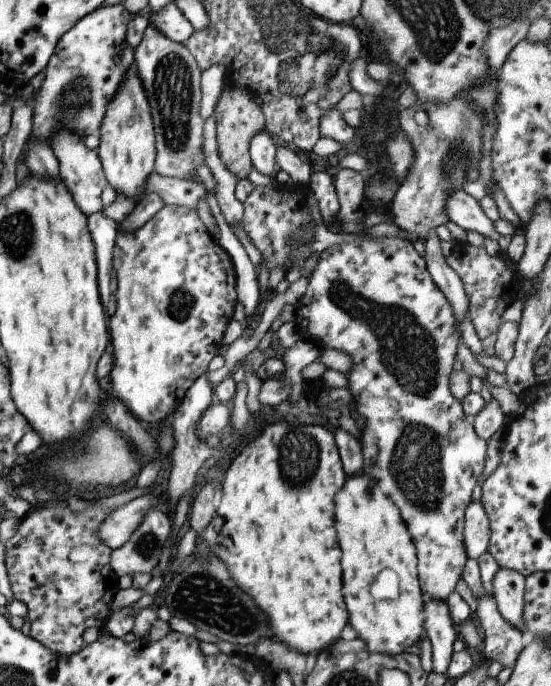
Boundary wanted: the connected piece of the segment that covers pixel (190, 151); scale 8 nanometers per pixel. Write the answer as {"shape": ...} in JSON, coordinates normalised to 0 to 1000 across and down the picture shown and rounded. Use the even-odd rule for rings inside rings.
{"shape":[[[269,35],[258,60],[245,70],[243,96],[260,120],[281,187],[281,249],[296,258],[348,261],[356,245],[370,238],[372,175],[363,166],[365,111],[352,80],[336,64],[312,61],[279,35]]]}

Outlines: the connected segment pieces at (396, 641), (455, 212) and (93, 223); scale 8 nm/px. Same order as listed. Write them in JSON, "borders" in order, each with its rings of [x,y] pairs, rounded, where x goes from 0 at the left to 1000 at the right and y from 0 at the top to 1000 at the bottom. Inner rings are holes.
{"borders":[[[[646,691],[632,697],[628,706],[613,714],[606,752],[613,790],[621,799],[621,866],[628,875],[639,915],[650,921],[650,927],[664,936],[668,948],[675,950],[715,955],[751,948],[762,930],[773,926],[771,872],[757,831],[755,793],[740,778],[740,767],[730,758],[722,738],[708,732],[690,717],[682,703],[675,703],[664,691]],[[697,828],[719,831],[733,848],[719,883],[715,875],[682,875],[672,866],[675,848]]],[[[824,274],[813,283],[809,312],[813,312],[815,322],[828,324],[846,337],[868,338],[878,347],[893,347],[893,350],[904,350],[909,344],[897,335],[897,327],[878,312],[868,293],[838,274]]],[[[185,306],[178,312],[160,316],[160,335],[171,350],[174,362],[174,385],[178,385],[178,417],[185,429],[189,446],[200,437],[200,420],[196,414],[203,411],[203,379],[207,367],[207,353],[211,353],[216,328],[200,315],[192,315]]]]}

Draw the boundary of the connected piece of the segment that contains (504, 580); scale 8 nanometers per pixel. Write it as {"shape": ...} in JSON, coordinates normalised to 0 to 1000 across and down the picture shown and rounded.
{"shape":[[[906,828],[895,845],[895,869],[911,901],[951,921],[953,840],[926,828]]]}

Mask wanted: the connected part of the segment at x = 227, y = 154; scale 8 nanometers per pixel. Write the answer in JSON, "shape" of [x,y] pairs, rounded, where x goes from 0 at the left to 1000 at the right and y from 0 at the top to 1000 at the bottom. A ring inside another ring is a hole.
{"shape":[[[408,124],[396,152],[388,157],[388,175],[392,175],[392,201],[397,227],[407,242],[428,257],[428,259],[448,259],[459,243],[452,213],[454,204],[481,190],[481,169],[475,156],[443,131],[417,128]]]}

